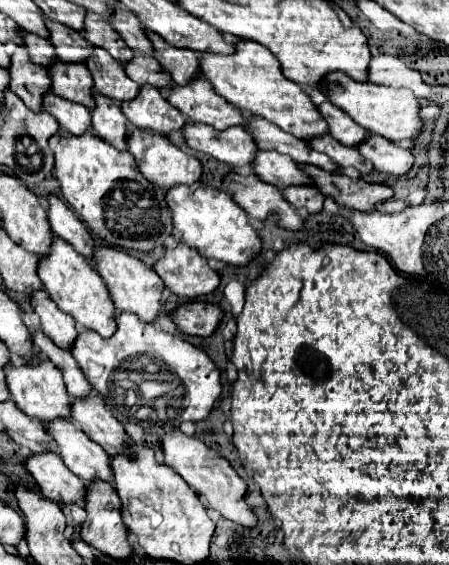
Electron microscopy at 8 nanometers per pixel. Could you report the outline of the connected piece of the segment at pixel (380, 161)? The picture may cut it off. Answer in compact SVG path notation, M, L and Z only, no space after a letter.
M371 135L371 139L363 145L359 145L359 153L369 159L377 171L383 173L391 173L397 177L403 177L411 171L415 157L411 151L399 147L397 143L379 137L379 135Z

